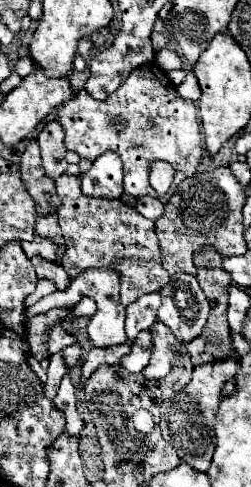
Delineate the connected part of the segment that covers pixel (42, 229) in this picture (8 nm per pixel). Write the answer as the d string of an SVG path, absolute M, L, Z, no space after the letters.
M37 215L37 229L35 229L35 233L41 235L41 237L51 239L51 241L55 241L55 243L65 245L65 243L63 243L63 241L65 241L65 239L63 239L63 233L61 233L61 227L59 227L55 215L45 215L45 217L39 217L39 215Z

